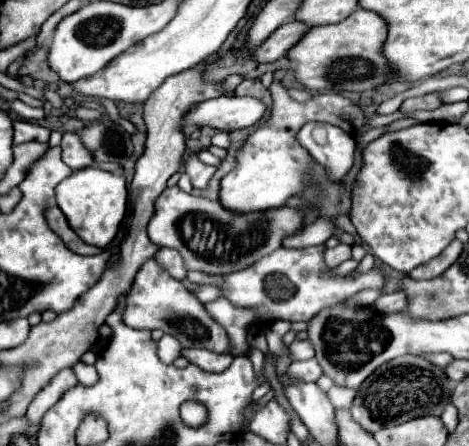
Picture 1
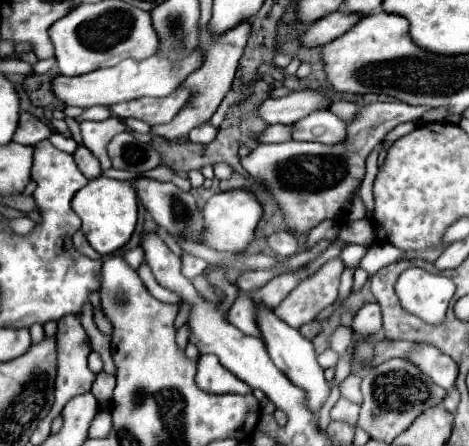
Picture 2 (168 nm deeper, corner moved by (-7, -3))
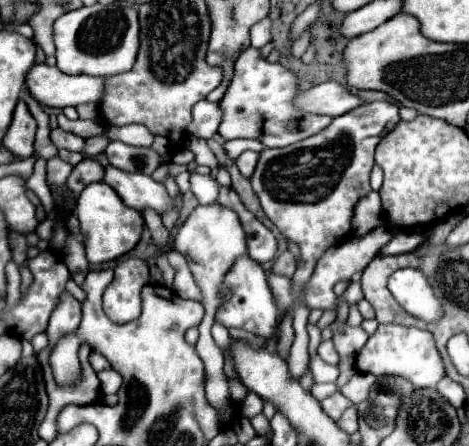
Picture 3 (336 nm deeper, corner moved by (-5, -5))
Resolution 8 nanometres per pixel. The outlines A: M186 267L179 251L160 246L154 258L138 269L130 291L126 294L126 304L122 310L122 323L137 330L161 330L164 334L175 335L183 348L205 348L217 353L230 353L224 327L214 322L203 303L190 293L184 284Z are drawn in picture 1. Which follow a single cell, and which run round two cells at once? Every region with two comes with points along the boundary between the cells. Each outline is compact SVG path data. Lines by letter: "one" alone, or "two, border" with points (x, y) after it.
A: two, border (154, 258), (174, 278), (182, 281)

